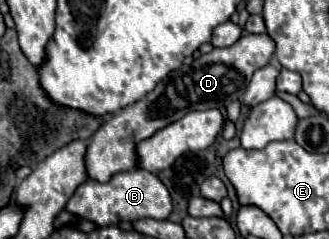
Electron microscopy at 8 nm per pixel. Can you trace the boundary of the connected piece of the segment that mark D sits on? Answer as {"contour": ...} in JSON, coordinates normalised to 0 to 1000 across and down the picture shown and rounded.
{"contour":[[[751,138],[708,197],[647,205],[641,222],[623,222],[605,247],[593,247],[574,280],[556,272],[550,289],[520,297],[453,397],[350,473],[277,573],[258,632],[258,715],[271,749],[295,749],[301,766],[319,766],[319,749],[331,749],[331,732],[350,732],[356,715],[404,715],[416,690],[416,657],[410,657],[416,598],[459,573],[471,548],[495,540],[502,523],[550,498],[568,464],[641,456],[641,448],[684,464],[696,423],[739,406],[745,364],[757,356],[769,305],[787,280],[818,272],[830,222],[836,222],[836,180],[812,138],[805,146]]]}

